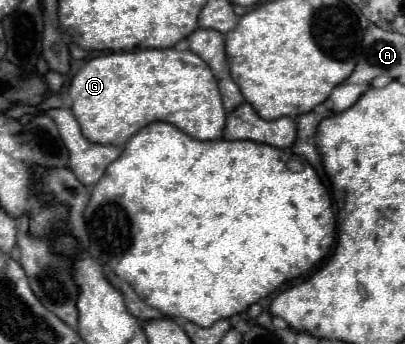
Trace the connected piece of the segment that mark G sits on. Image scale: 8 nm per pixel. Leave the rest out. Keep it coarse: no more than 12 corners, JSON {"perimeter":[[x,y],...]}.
{"perimeter":[[190,50],[108,52],[68,94],[84,136],[124,146],[156,120],[222,136]]}

